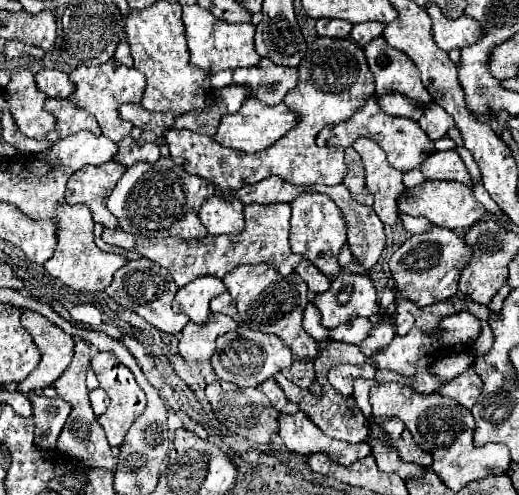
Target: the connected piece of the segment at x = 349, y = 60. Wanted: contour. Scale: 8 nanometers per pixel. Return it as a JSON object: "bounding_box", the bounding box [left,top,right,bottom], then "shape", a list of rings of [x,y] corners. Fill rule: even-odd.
{"bounding_box":[167,37,375,191],"shape":[[[319,37],[309,49],[307,49],[307,57],[303,57],[301,65],[299,65],[299,85],[287,93],[287,97],[283,99],[287,107],[291,109],[299,109],[299,113],[303,113],[303,121],[299,121],[299,125],[295,125],[295,129],[291,129],[291,133],[287,133],[285,137],[281,137],[279,141],[275,141],[275,145],[271,145],[271,149],[263,149],[259,153],[247,155],[247,153],[235,153],[233,149],[227,149],[223,145],[219,145],[213,137],[203,137],[199,133],[191,133],[191,131],[169,131],[167,133],[167,145],[171,151],[171,159],[181,165],[187,173],[191,175],[199,175],[207,181],[211,181],[215,185],[215,189],[219,191],[237,191],[243,185],[251,185],[257,183],[269,175],[277,175],[289,183],[295,185],[313,185],[313,183],[325,183],[325,185],[339,185],[343,183],[345,175],[347,175],[347,165],[343,161],[343,149],[339,147],[323,147],[319,149],[315,145],[315,137],[317,133],[327,125],[327,123],[345,123],[349,121],[365,103],[367,99],[375,93],[375,83],[365,59],[365,53],[359,45],[355,45],[351,39],[329,39],[329,37]]]}

